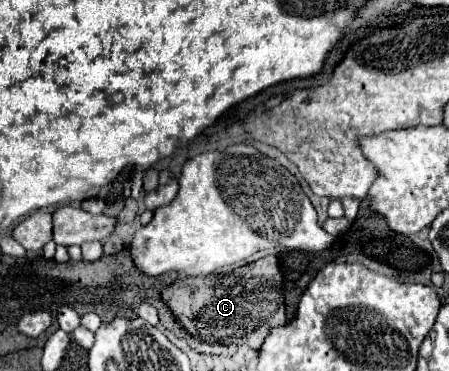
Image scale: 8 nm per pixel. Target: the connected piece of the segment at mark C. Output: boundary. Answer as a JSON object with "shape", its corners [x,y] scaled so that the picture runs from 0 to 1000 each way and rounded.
{"shape":[[[584,693],[557,714],[530,720],[508,741],[410,747],[365,779],[361,806],[374,817],[405,881],[445,919],[494,930],[552,930],[579,941],[610,881],[637,871],[628,725],[619,693]]]}

